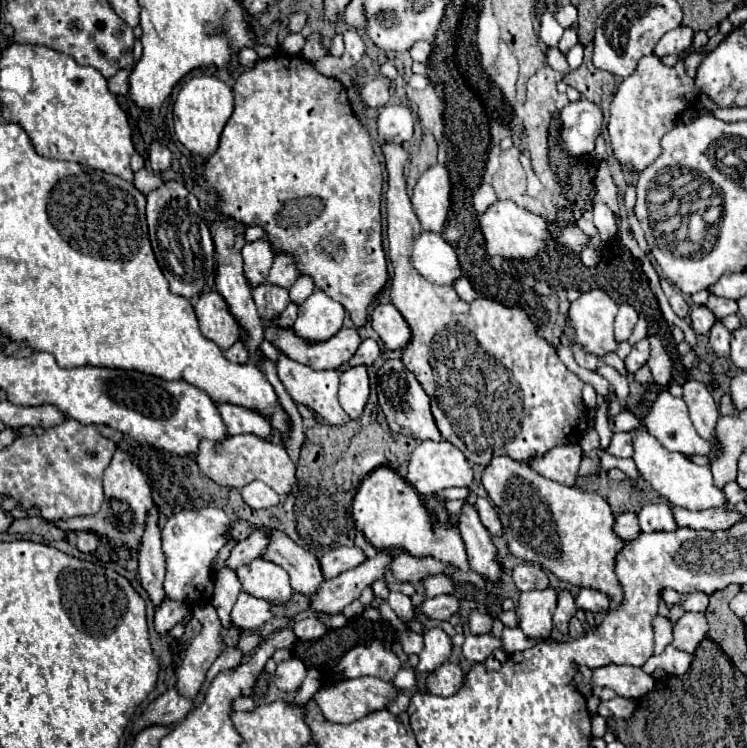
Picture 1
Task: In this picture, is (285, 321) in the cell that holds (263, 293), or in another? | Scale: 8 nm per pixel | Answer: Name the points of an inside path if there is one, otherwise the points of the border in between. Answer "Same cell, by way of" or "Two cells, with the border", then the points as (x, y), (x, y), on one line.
Two cells, with the border (277, 318), (277, 316), (279, 316), (279, 314), (282, 313), (284, 309), (286, 309), (288, 303), (291, 300)

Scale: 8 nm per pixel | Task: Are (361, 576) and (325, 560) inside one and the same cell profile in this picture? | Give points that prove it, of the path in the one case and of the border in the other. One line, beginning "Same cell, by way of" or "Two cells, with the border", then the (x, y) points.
Two cells, with the border (325, 580), (335, 579), (340, 573), (359, 567), (367, 559)

